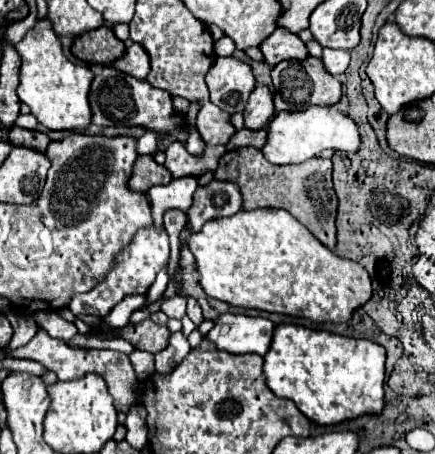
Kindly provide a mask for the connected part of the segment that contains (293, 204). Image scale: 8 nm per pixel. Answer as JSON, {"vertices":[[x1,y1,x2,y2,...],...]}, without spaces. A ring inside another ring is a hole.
{"vertices":[[244,147,227,151,214,172,216,180,238,184,242,194,242,210,254,208,282,208,288,210,310,234,326,248,336,248,336,208,338,198,332,188,332,160,312,158,294,166,276,166,266,162,259,149]]}

